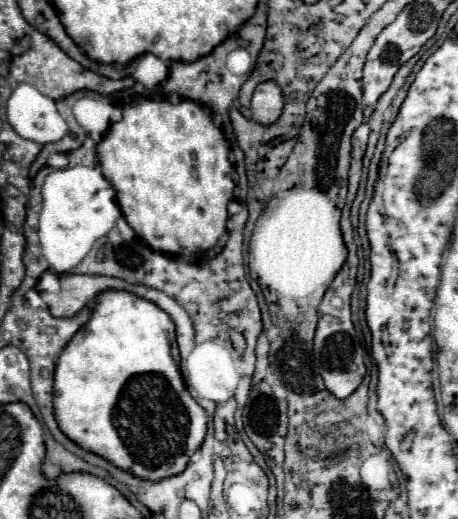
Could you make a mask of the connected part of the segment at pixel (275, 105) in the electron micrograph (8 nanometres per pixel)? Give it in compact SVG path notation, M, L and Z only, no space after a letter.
M263 81L255 87L253 99L251 99L251 111L253 111L253 119L257 123L269 125L273 121L279 119L283 109L283 97L281 97L281 89L275 81Z

